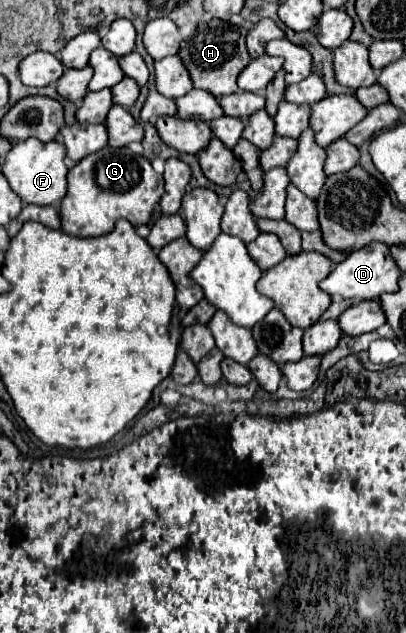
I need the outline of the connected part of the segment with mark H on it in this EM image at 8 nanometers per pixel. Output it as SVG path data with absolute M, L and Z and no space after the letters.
M219 18L199 24L191 42L189 38L183 38L179 56L187 66L195 88L209 90L215 96L237 92L237 76L251 62L251 56L247 54L247 46L245 46L245 32L239 26L233 26Z

